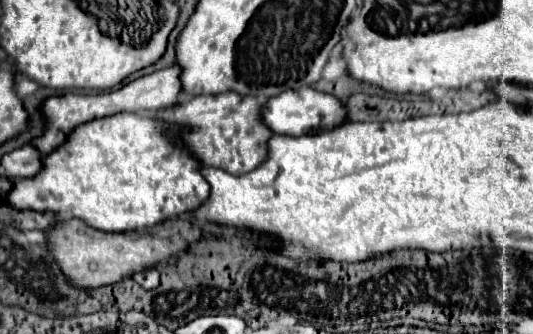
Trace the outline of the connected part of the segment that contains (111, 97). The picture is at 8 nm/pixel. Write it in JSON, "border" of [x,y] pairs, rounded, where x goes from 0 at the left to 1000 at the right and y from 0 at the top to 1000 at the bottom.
{"border":[[[319,198],[296,216],[285,216],[278,228],[266,228],[236,257],[229,257],[225,269],[214,275],[199,275],[199,281],[184,281],[184,287],[150,287],[150,281],[120,281],[120,287],[101,287],[90,293],[79,317],[79,335],[90,359],[86,395],[83,407],[64,419],[64,437],[71,437],[71,449],[86,467],[94,461],[101,443],[116,437],[124,425],[120,407],[131,407],[131,395],[169,359],[180,353],[199,353],[221,335],[263,335],[263,329],[285,329],[285,335],[300,335],[311,323],[330,317],[334,287],[341,275],[341,251],[338,251],[338,198]]]}

